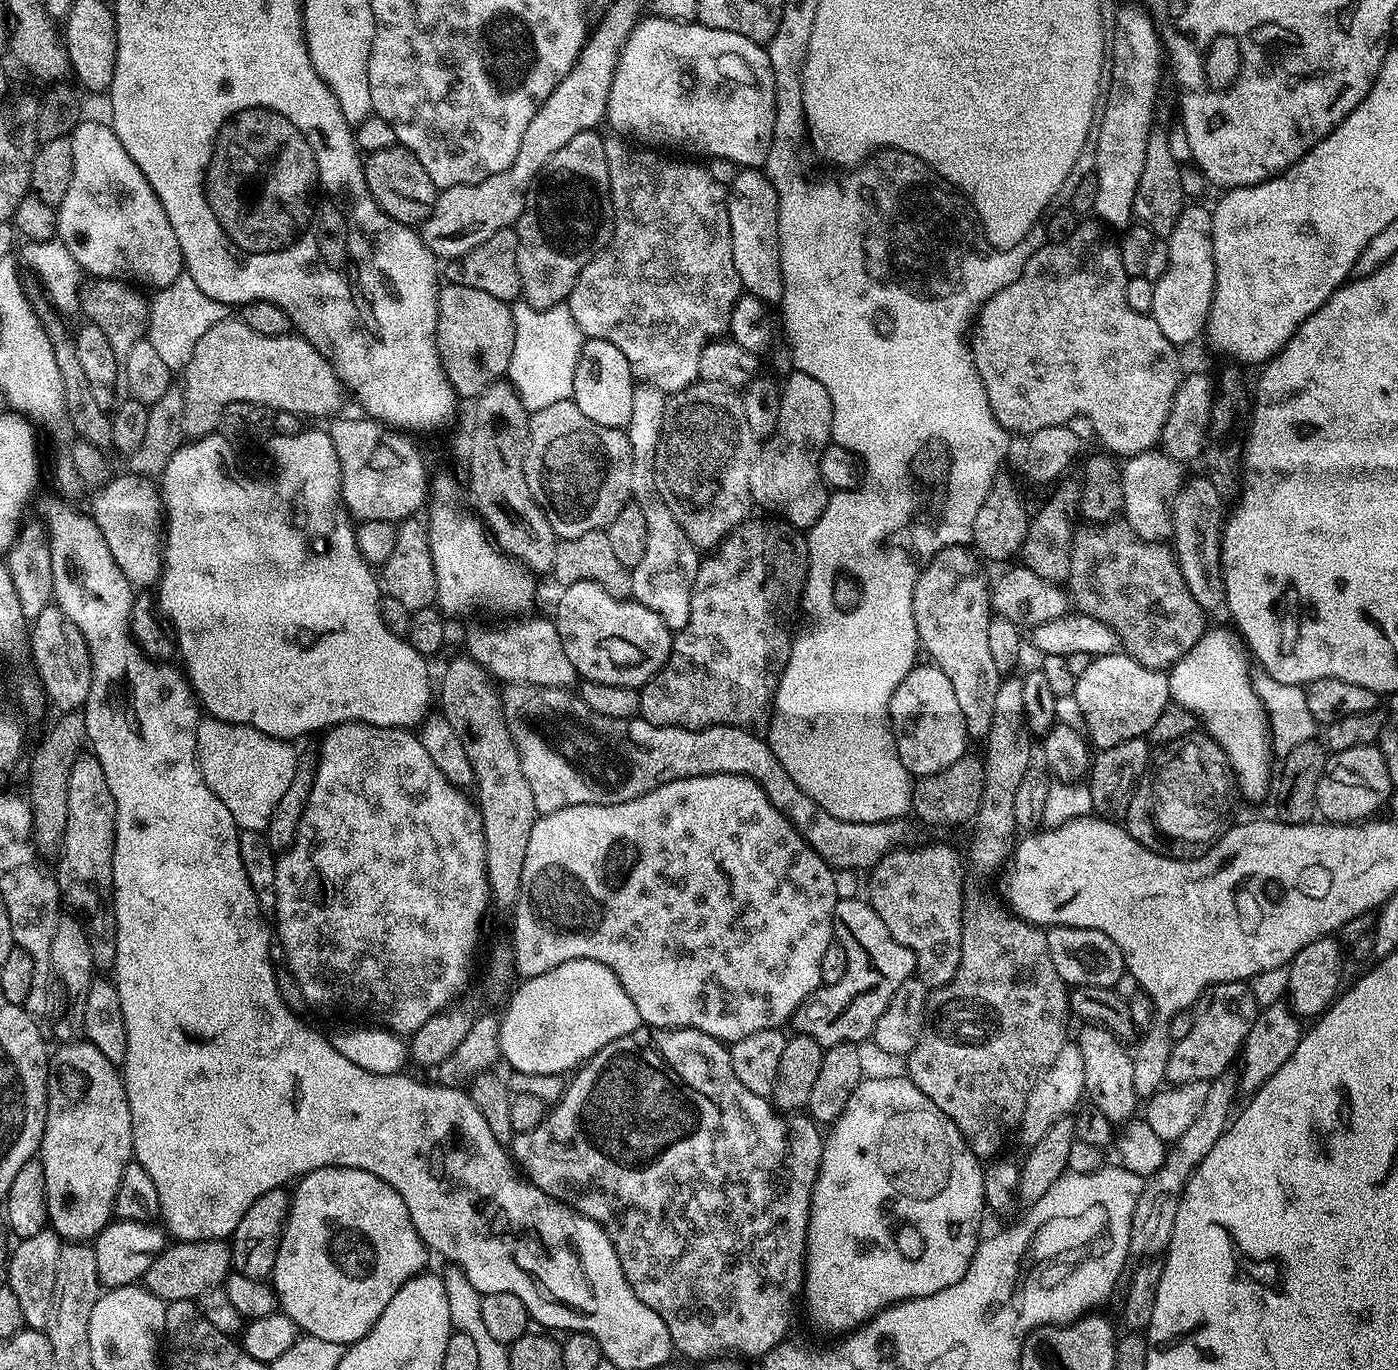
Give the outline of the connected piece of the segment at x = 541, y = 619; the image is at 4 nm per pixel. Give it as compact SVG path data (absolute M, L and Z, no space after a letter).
M532 616L529 620L516 620L513 624L504 624L501 628L472 628L464 636L467 655L488 669L497 681L508 684L537 684L551 688L568 688L577 683L578 677L566 650L562 650L562 638L556 629L555 619L544 616Z

